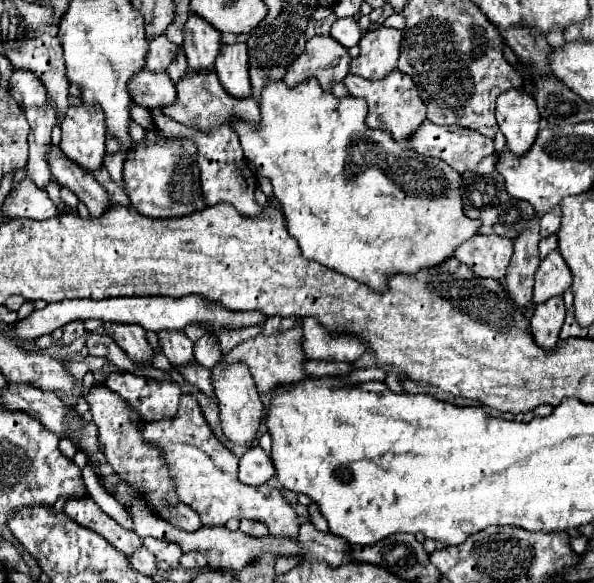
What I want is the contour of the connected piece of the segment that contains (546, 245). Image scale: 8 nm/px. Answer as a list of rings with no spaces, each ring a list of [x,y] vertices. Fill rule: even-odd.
[[[549,235],[549,237],[545,237],[545,239],[541,239],[541,243],[539,243],[539,253],[541,253],[541,259],[545,259],[551,251],[555,251],[557,249],[557,237],[555,235]]]

